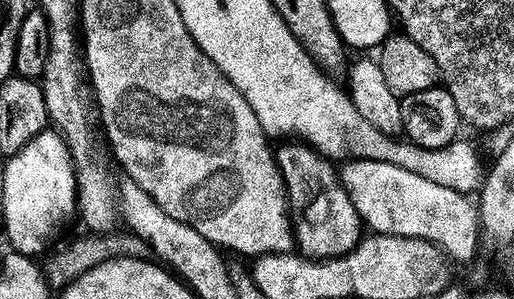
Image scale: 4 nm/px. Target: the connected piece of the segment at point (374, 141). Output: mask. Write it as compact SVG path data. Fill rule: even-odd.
M368 128L367 133L368 136L364 136L364 140L368 140L368 148L364 148L359 159L392 163L394 166L407 169L408 172L418 174L438 186L444 186L444 188L450 188L469 196L479 193L487 182L486 164L484 168L479 152L470 142L458 140L440 151L430 151L411 142L406 143L395 137L384 135L377 128Z

